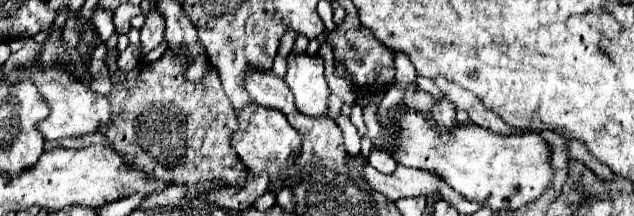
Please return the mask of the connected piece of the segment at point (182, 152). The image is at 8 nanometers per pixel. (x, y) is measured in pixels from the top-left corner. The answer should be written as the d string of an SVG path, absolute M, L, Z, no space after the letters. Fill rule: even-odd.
M108 49L106 53L106 67L112 77L112 91L106 95L112 105L112 121L108 125L102 125L98 131L104 133L110 141L110 145L128 161L128 165L136 165L142 173L148 173L150 177L164 177L166 181L172 181L174 185L194 185L208 179L224 179L228 185L238 187L246 181L246 167L238 159L238 155L232 149L232 131L236 131L236 115L234 109L222 89L220 77L214 67L206 73L206 85L204 83L190 83L184 81L188 53L184 49L168 49L158 61L142 61L132 71L122 73L116 65L120 51Z

